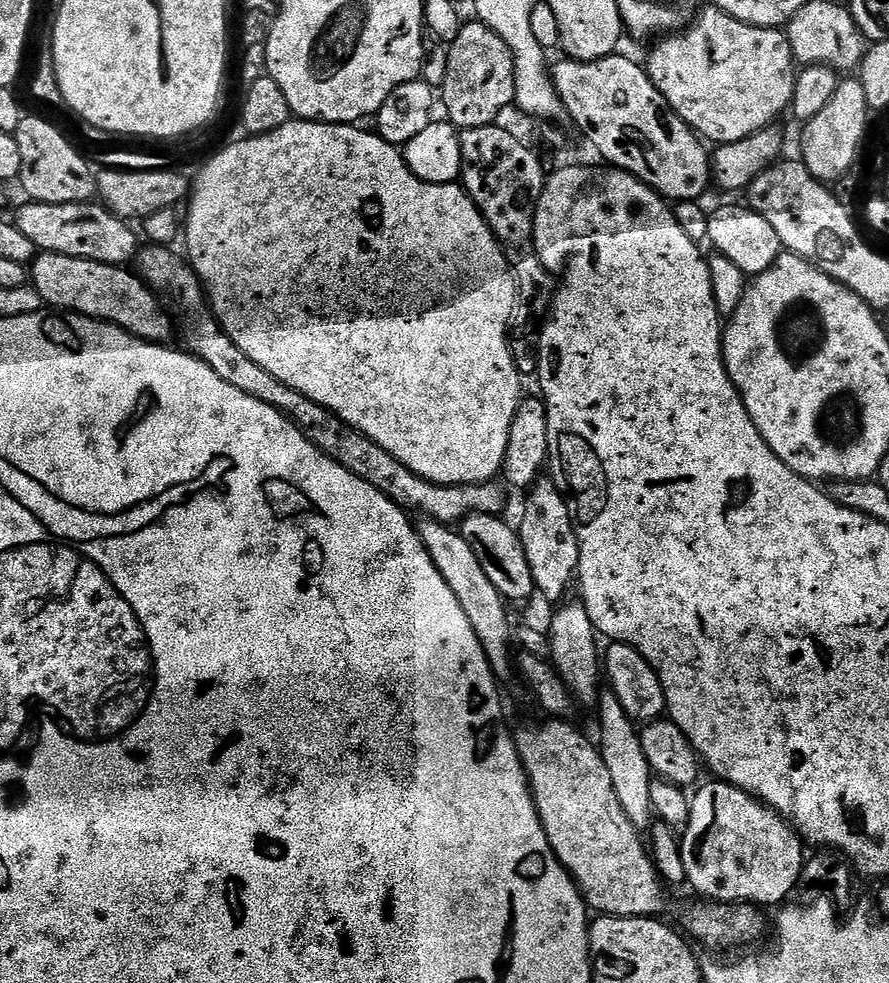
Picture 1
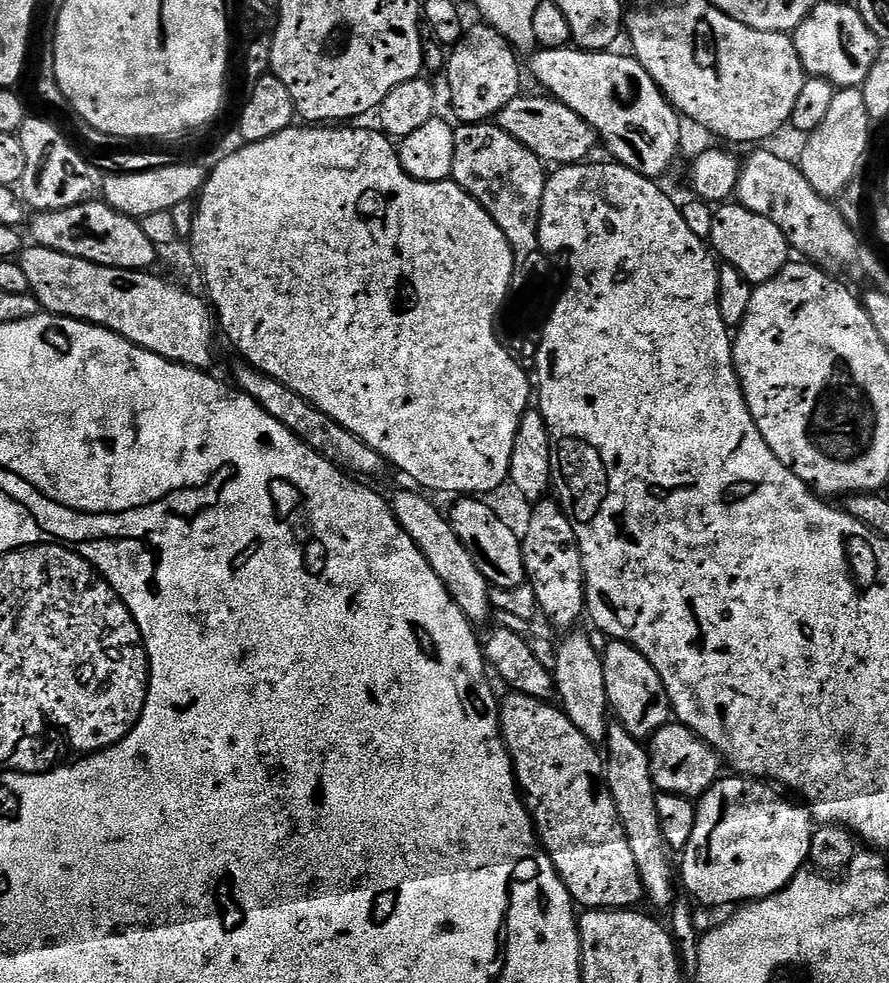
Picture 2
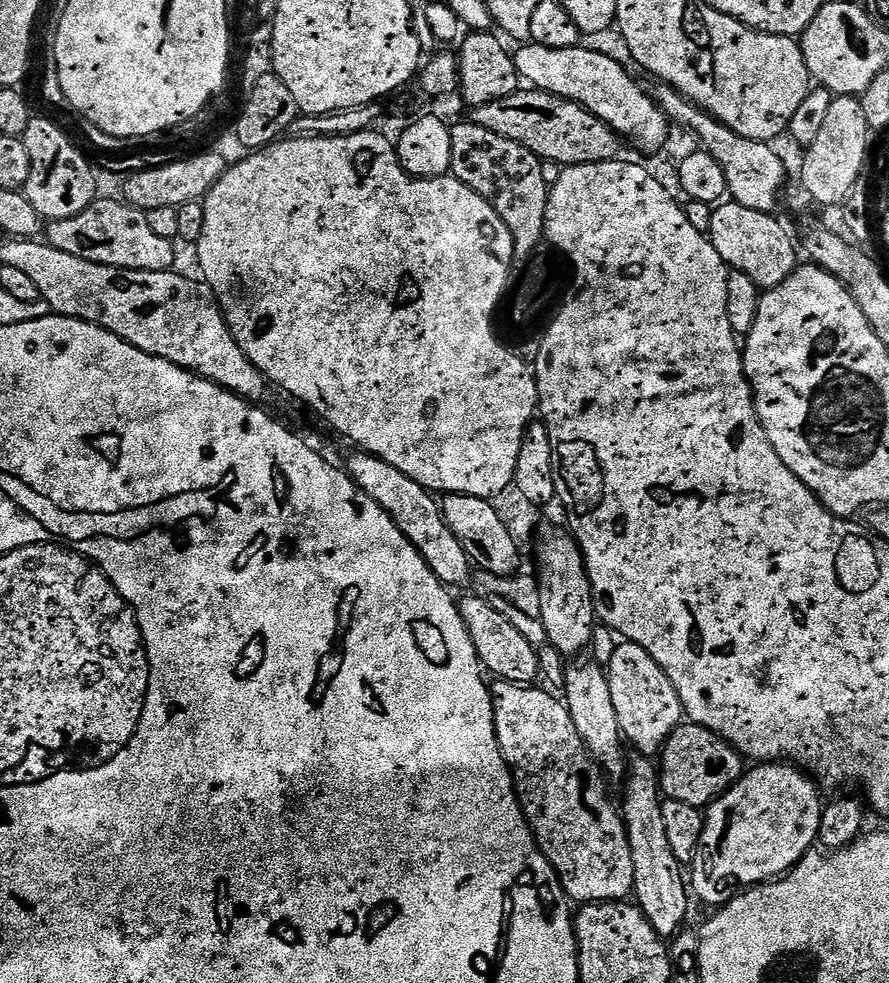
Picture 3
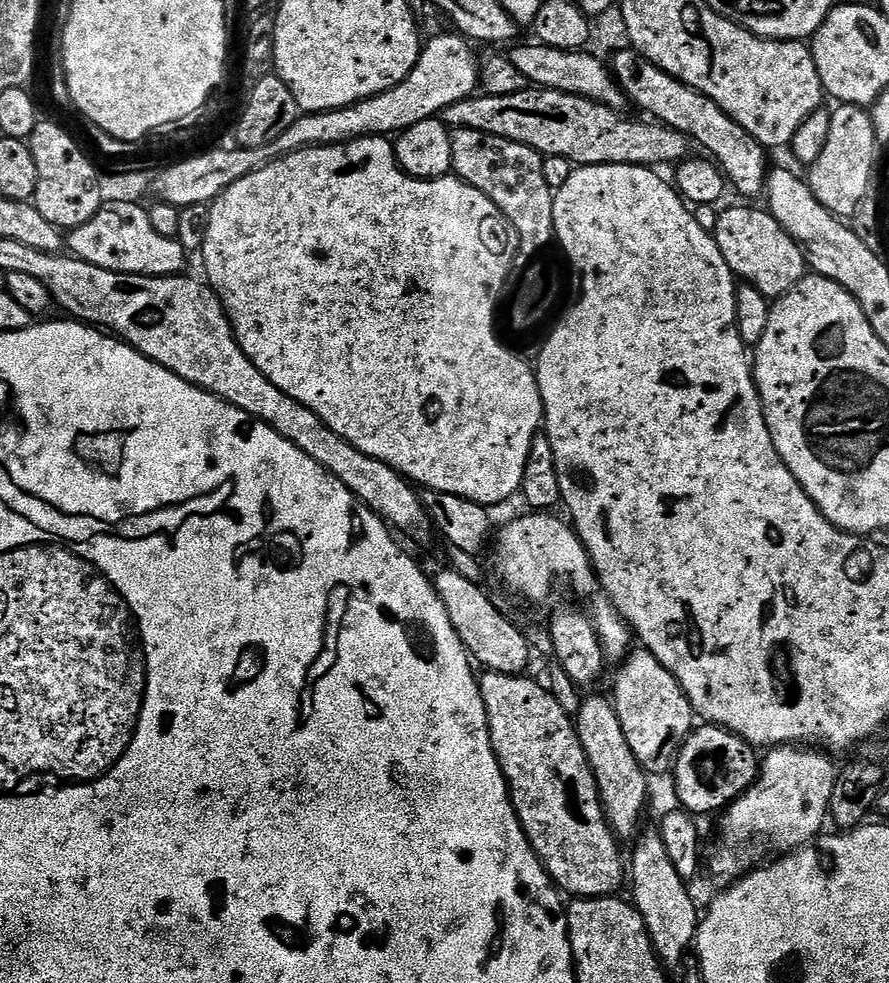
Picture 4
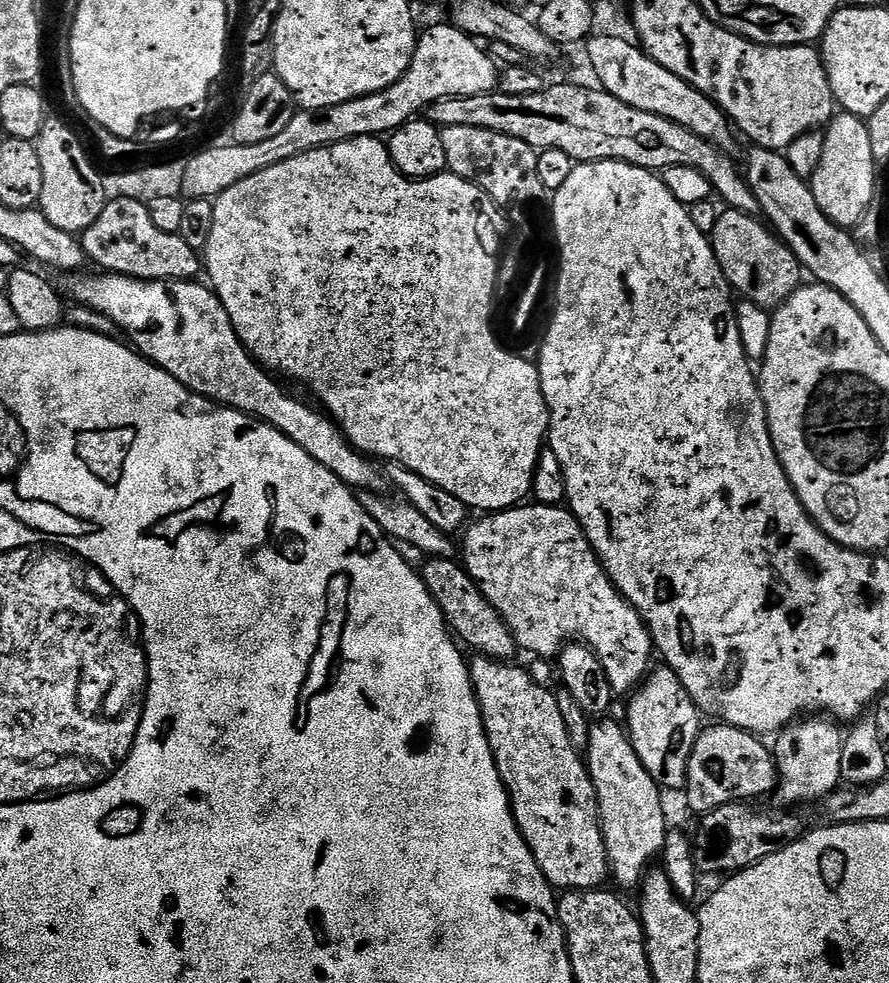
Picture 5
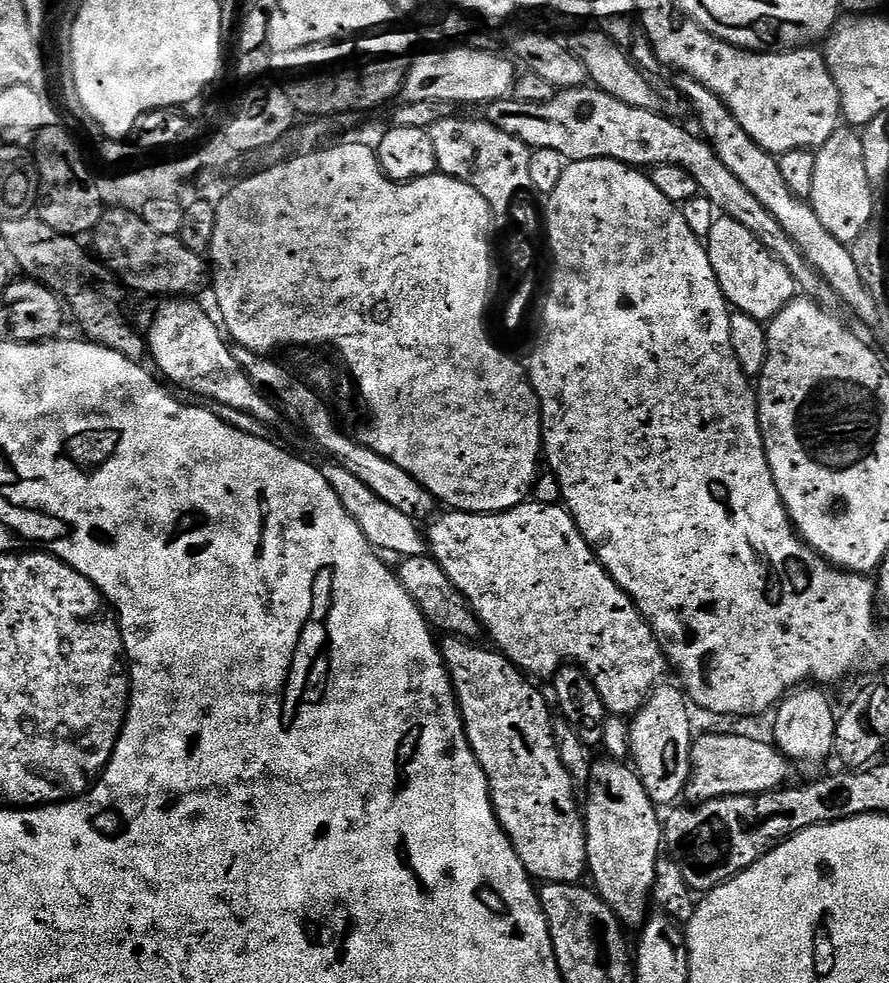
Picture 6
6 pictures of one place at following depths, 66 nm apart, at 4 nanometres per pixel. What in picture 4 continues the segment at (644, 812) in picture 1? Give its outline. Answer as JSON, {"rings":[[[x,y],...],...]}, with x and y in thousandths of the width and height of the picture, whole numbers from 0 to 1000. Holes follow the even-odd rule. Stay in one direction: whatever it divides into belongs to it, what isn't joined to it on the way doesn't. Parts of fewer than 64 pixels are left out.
{"rings":[[[721,845],[715,857],[711,875],[709,871],[710,919],[719,926],[720,933],[724,935],[724,940],[729,943],[729,950],[738,964],[738,972],[748,982],[764,982],[780,963],[789,933],[785,928],[783,932],[783,920],[774,908],[775,900],[759,884],[741,845]]]}

